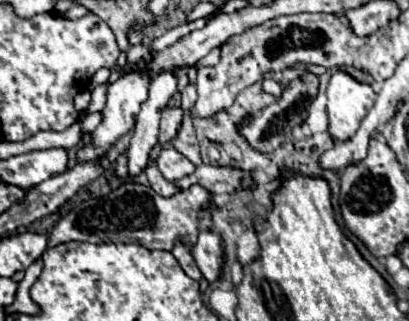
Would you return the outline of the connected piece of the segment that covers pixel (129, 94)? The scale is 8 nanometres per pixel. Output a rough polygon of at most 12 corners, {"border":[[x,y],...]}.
{"border":[[150,51],[108,87],[104,119],[78,159],[104,157],[148,99]]}

